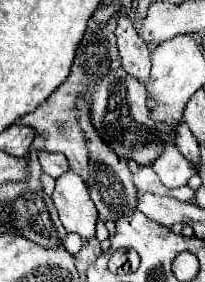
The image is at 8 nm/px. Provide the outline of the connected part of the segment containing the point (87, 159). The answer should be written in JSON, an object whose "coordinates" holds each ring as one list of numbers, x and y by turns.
{"coordinates":[[110,17,106,25,98,25,90,19,86,35,78,47,70,77,52,93,48,101,44,101,36,111,24,115,20,121,36,129,36,138,32,145,39,150,60,151,66,155,70,163,70,171,80,175,88,187,88,193,100,213,100,219,118,221,136,209,138,189,134,187,132,173,128,169,126,159,112,153,112,149,98,137,96,129,90,125,90,109,84,97,86,89,94,85,110,67,110,57,118,57,116,49,116,17]]}

